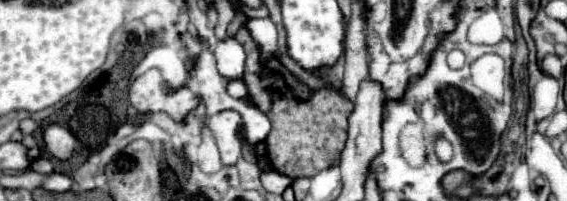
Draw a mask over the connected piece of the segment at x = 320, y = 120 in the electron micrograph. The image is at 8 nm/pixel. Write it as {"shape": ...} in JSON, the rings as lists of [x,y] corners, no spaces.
{"shape":[[[238,31],[236,39],[246,51],[246,71],[244,83],[248,87],[250,101],[270,119],[272,129],[266,137],[266,153],[272,161],[272,167],[288,175],[296,177],[312,177],[324,167],[332,167],[340,161],[340,153],[346,143],[346,127],[348,115],[352,113],[352,101],[338,93],[334,87],[318,89],[310,95],[310,99],[300,101],[292,89],[284,85],[282,75],[266,73],[260,63],[258,45],[255,44],[248,31]]]}

